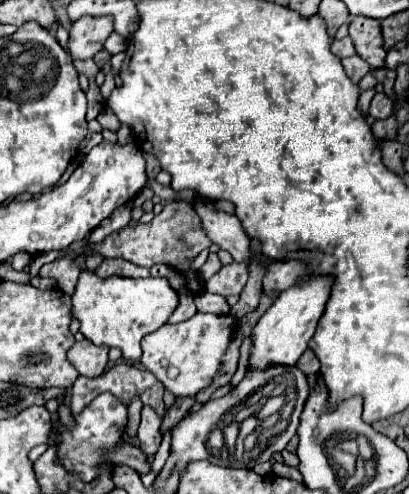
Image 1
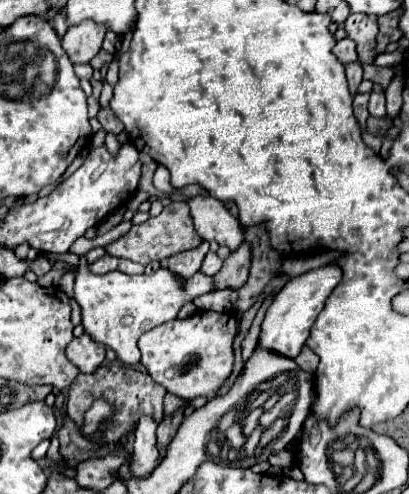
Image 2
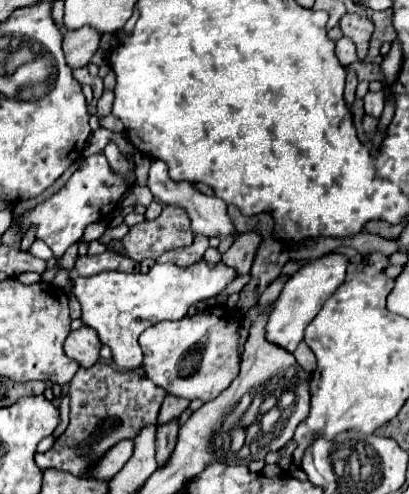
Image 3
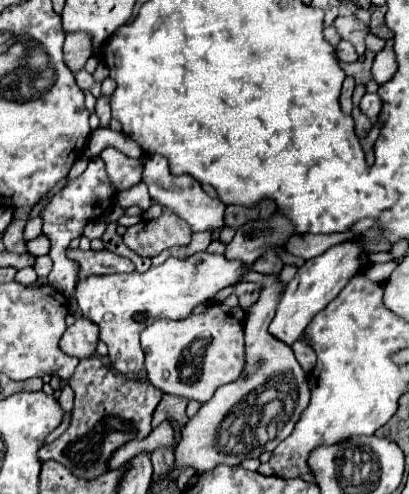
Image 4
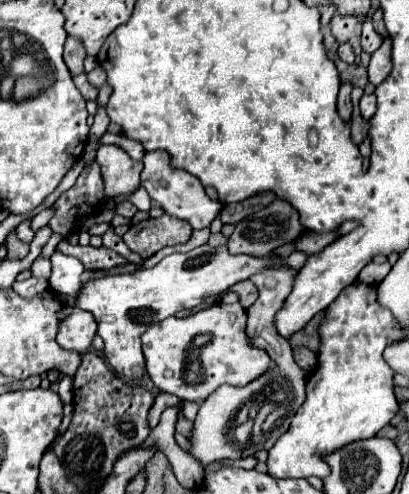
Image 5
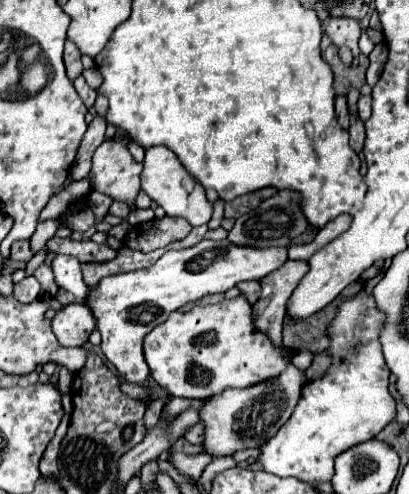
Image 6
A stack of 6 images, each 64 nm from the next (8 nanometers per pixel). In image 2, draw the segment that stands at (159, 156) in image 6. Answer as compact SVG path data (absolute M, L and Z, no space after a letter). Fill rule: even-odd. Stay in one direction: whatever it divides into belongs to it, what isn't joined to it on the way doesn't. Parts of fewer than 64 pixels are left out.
M158 166L156 174L154 174L154 186L162 192L172 192L172 184L170 184L170 172L164 170L164 166ZM196 196L188 200L188 204L194 226L204 240L216 240L220 246L228 246L230 252L244 242L244 230L240 228L238 218L234 218L220 200L212 196Z

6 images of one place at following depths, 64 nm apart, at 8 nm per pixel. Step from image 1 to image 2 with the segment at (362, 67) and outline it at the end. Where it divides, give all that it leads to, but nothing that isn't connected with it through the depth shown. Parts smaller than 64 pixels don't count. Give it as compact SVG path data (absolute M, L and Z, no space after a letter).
M356 60L356 62L352 62L352 64L348 64L346 66L346 76L348 76L348 86L350 86L350 92L352 94L356 94L356 88L358 88L358 84L362 82L362 64Z

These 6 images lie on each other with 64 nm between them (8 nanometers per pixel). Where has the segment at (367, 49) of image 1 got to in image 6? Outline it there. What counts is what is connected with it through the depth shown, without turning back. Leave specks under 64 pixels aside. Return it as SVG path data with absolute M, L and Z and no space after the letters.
M328 18L326 34L332 38L336 46L348 46L354 56L360 54L358 38L360 38L360 22L348 18Z

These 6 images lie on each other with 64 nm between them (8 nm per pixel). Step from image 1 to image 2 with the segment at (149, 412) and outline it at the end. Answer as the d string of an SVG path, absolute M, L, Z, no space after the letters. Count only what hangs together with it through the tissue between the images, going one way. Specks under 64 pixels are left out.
M142 416L136 426L136 442L134 442L134 462L130 464L132 474L136 478L144 478L148 472L156 468L158 448L156 448L156 422L152 416Z

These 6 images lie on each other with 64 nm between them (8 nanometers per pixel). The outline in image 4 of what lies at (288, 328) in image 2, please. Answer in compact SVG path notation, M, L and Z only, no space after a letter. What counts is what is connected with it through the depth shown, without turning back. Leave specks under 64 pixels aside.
M346 242L346 244L338 244L332 246L330 250L326 250L324 254L306 260L304 266L298 268L294 280L286 286L278 308L276 308L276 316L272 318L272 324L268 328L268 332L282 340L284 344L292 346L304 332L304 328L310 324L310 320L330 302L338 296L338 292L348 284L348 280L356 274L356 270L360 270L362 262L362 248L360 242Z

